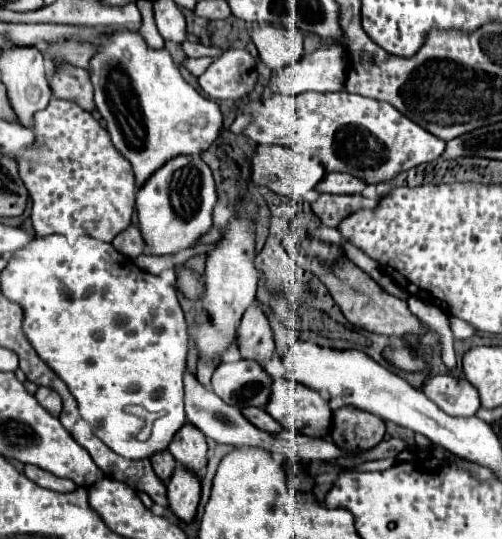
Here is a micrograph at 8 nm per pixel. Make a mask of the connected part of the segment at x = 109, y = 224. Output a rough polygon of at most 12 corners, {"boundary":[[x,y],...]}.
{"boundary":[[52,99],[18,159],[38,237],[110,243],[134,173],[102,125]]}

